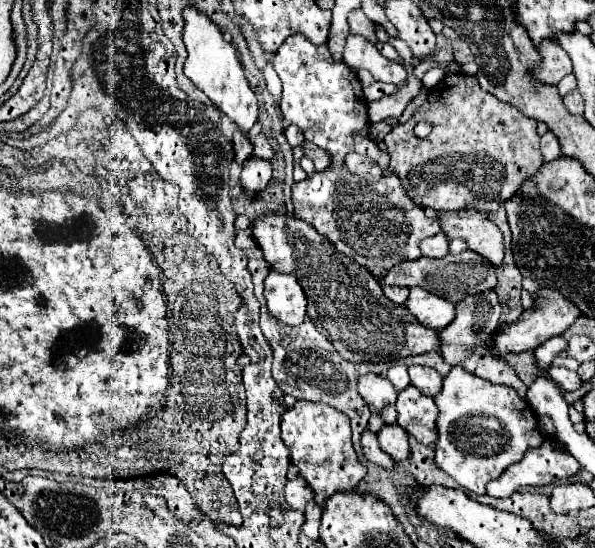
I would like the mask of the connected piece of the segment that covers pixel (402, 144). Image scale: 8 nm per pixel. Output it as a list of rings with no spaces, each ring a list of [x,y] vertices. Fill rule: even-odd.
[[[448,73],[436,87],[428,91],[428,99],[416,109],[416,113],[402,125],[394,127],[386,135],[386,145],[390,153],[390,171],[398,173],[402,187],[410,199],[424,209],[434,211],[456,211],[464,207],[476,207],[480,211],[492,213],[500,203],[510,199],[530,173],[536,173],[544,161],[540,155],[540,135],[536,133],[536,121],[524,117],[516,107],[498,101],[492,93],[480,89],[478,79],[464,73]],[[422,119],[434,119],[434,131],[426,139],[414,135],[414,125]]]

